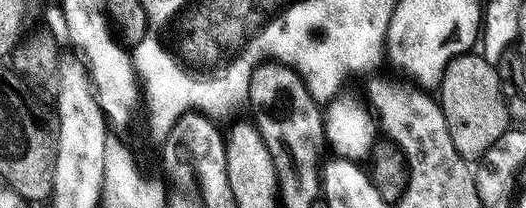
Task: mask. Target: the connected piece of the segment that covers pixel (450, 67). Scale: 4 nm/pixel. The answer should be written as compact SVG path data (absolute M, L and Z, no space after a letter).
M480 54L456 56L445 68L439 85L439 103L451 142L466 162L476 162L507 131L509 119L504 100L503 83L497 76L496 67L488 64Z

